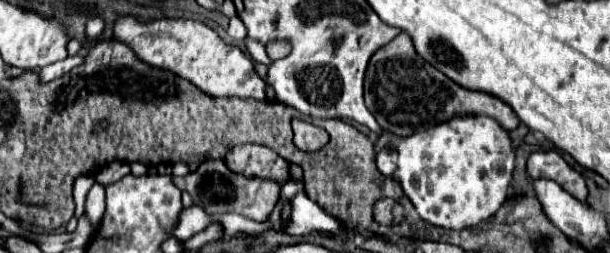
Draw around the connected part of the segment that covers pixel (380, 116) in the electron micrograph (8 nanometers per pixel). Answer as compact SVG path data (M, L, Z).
M399 33L397 39L381 47L371 57L365 75L365 105L369 105L381 129L391 131L399 137L427 131L457 115L489 115L507 131L519 125L517 115L507 103L489 93L471 91L453 83L447 75L443 75L421 55L417 55L407 33Z

